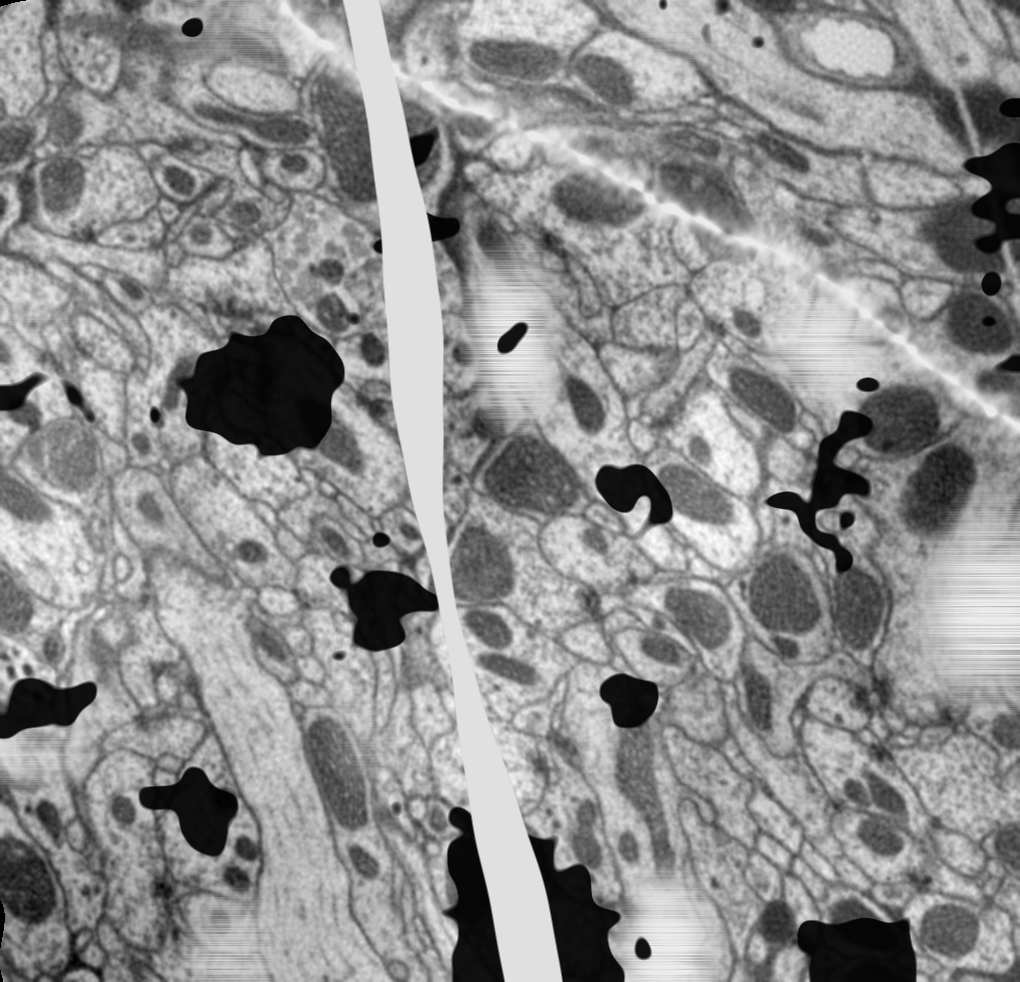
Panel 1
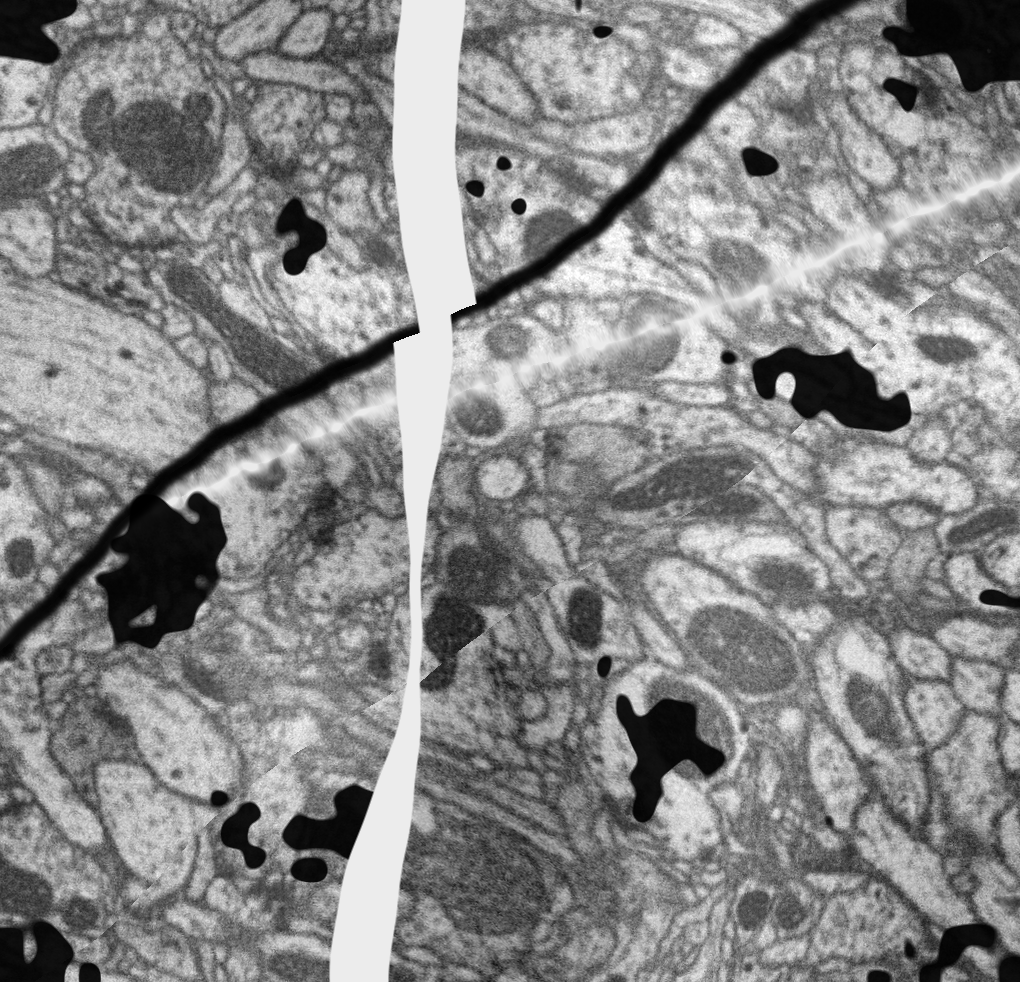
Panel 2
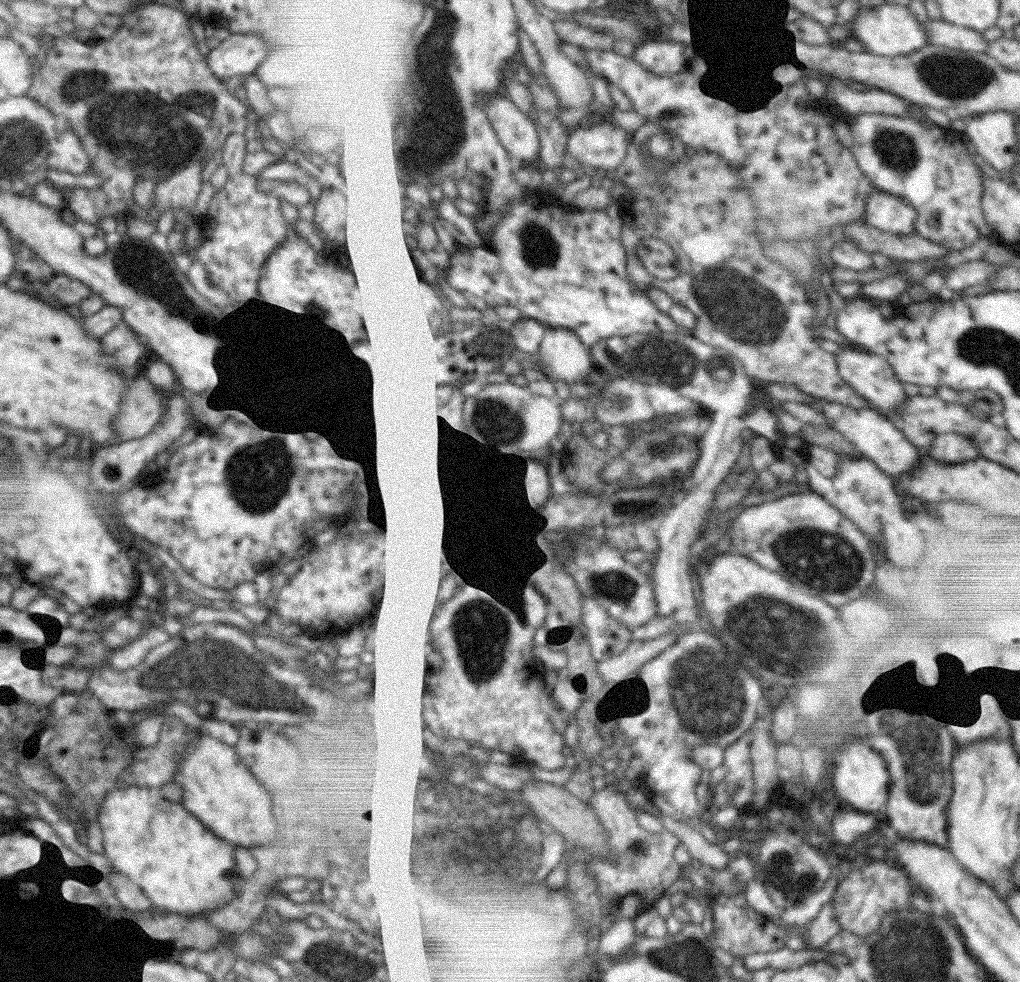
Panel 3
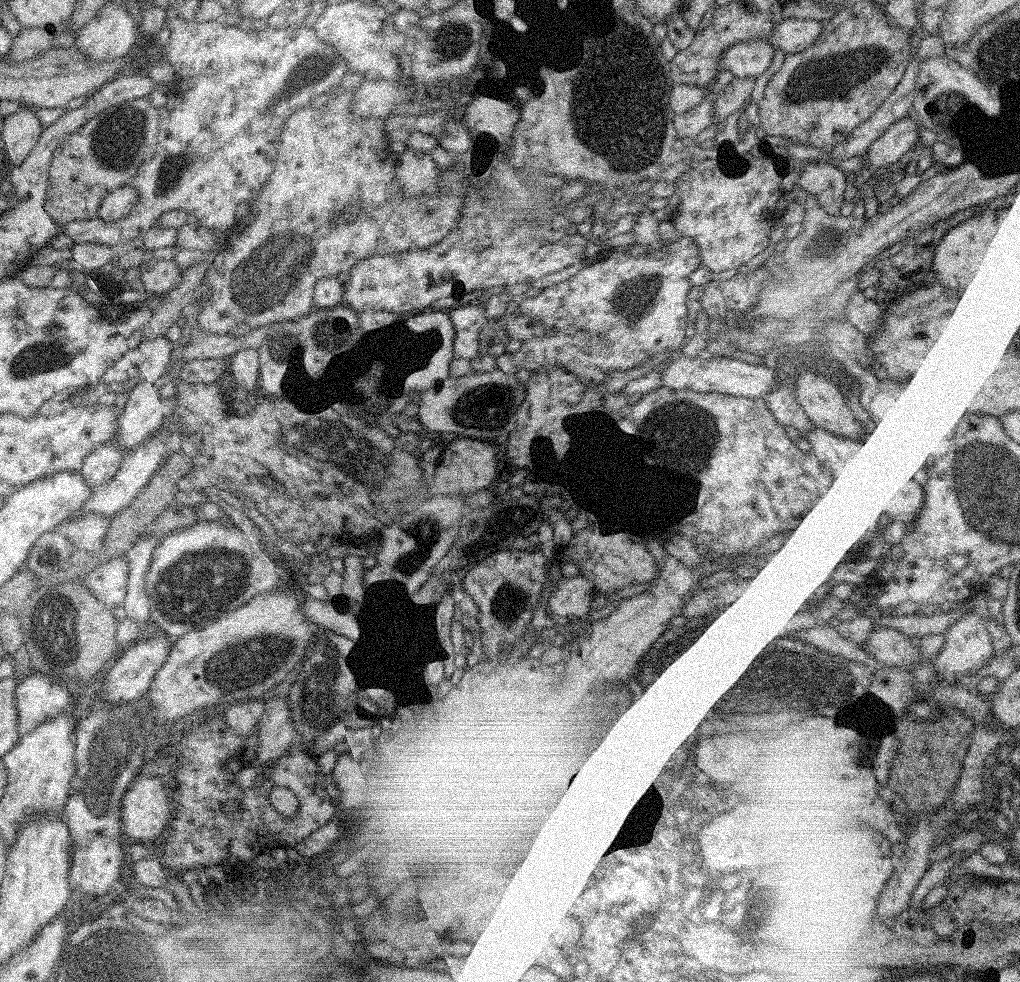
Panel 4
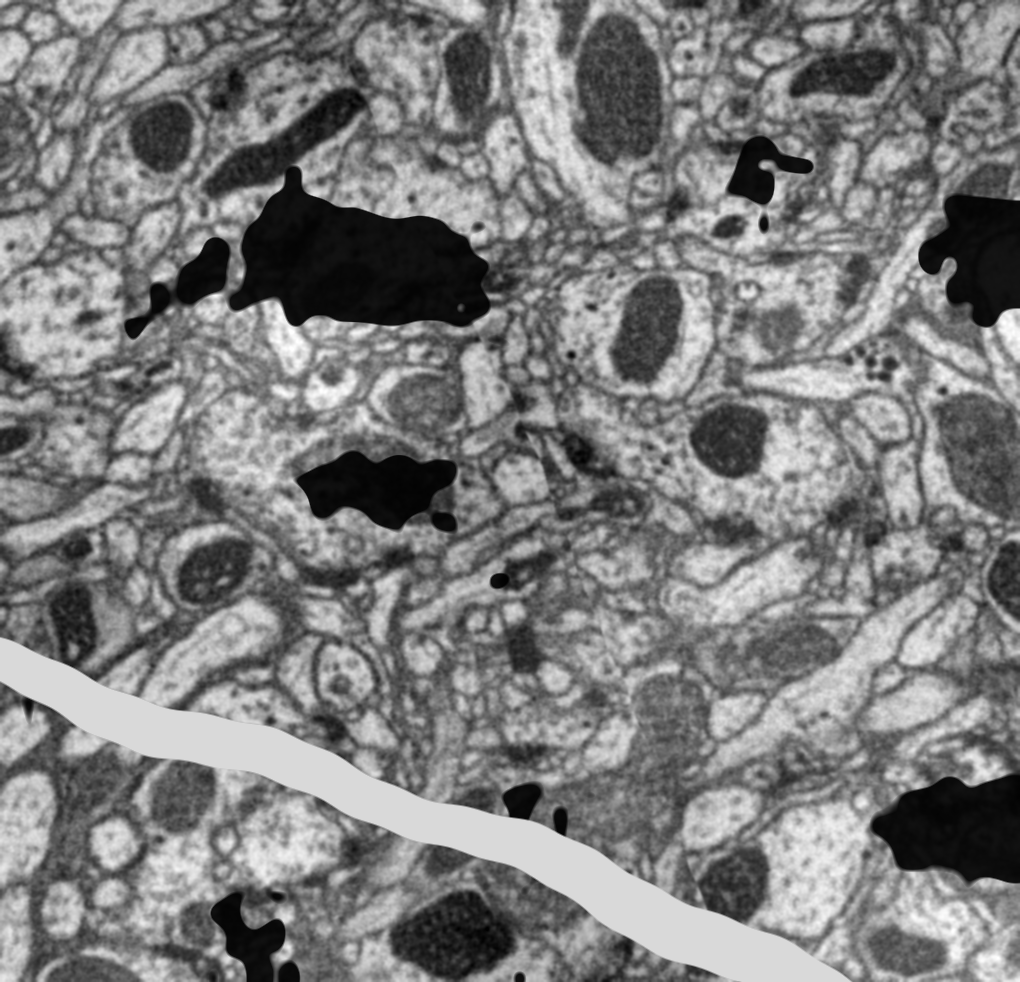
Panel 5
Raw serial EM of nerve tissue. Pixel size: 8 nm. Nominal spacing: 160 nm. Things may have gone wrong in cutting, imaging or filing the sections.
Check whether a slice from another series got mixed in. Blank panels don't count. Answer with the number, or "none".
1

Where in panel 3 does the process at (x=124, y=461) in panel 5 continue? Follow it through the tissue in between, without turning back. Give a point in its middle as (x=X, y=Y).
(x=955, y=448)

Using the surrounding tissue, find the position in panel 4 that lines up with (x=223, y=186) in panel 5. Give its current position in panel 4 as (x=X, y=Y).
(x=173, y=179)

